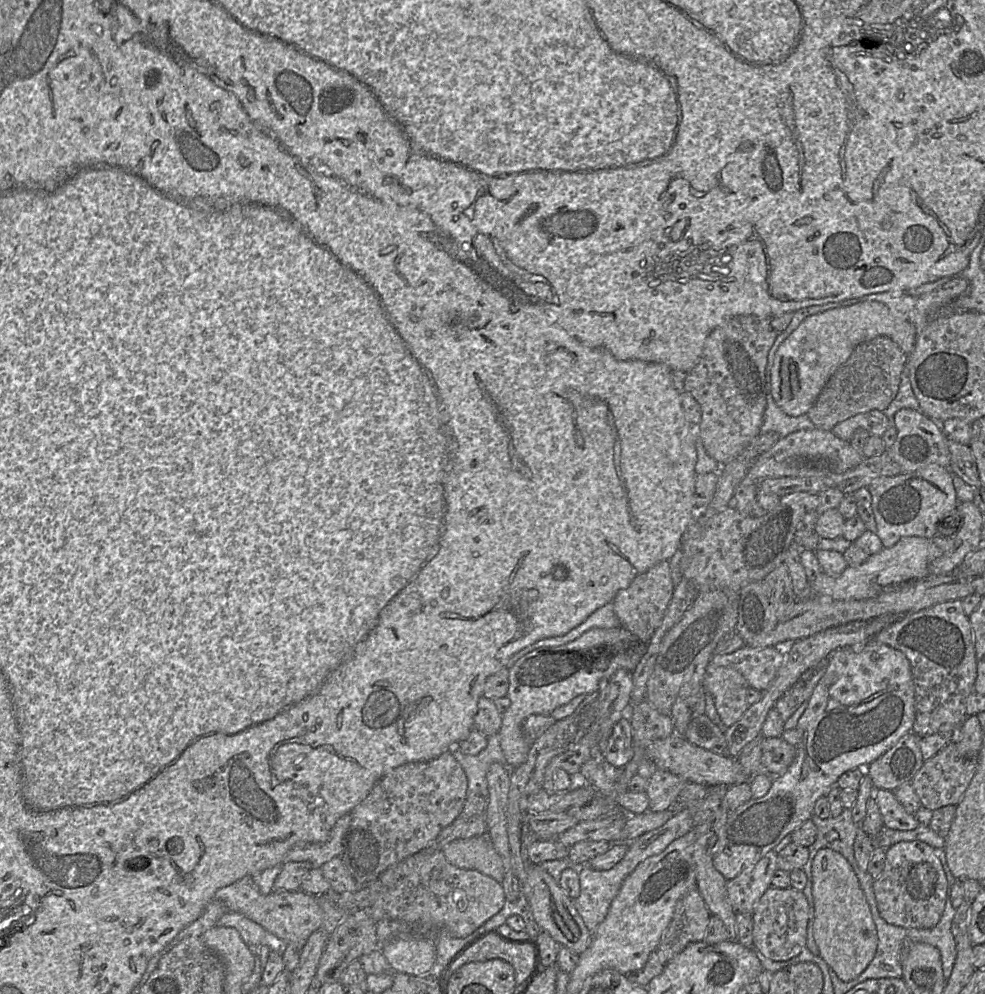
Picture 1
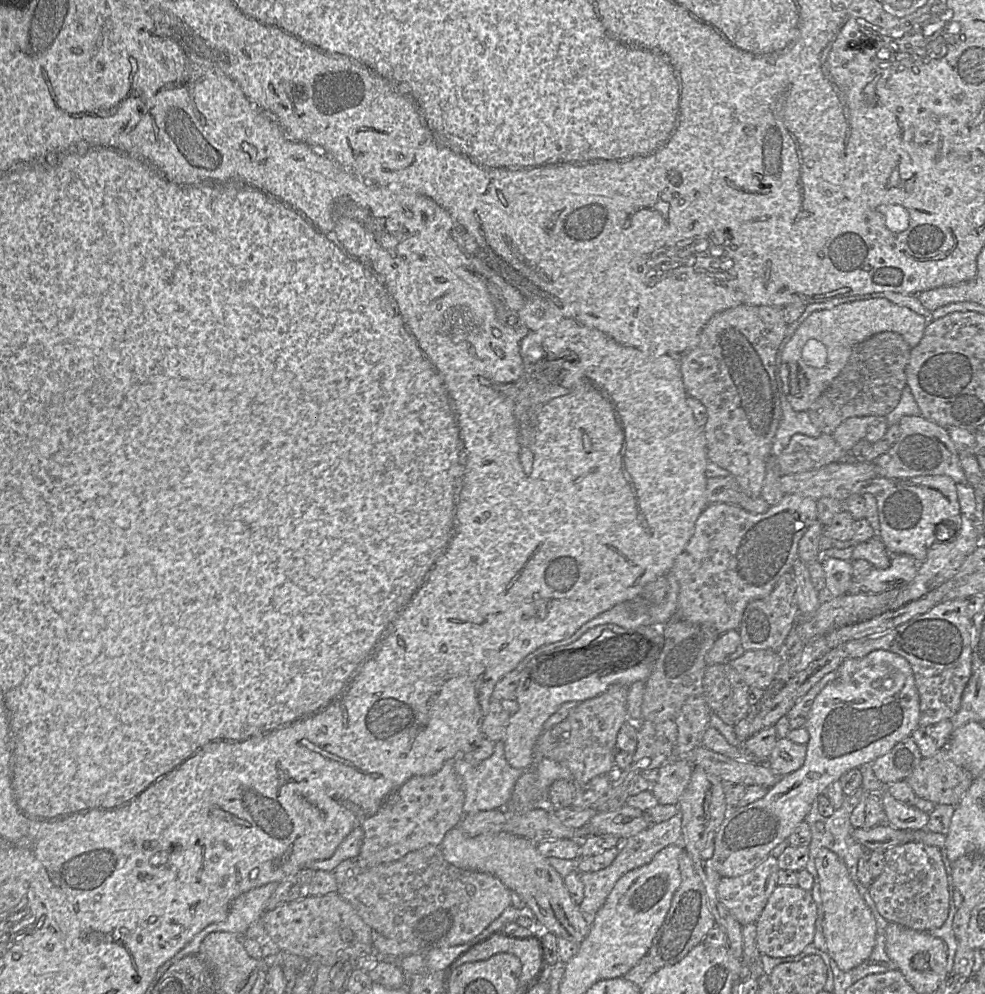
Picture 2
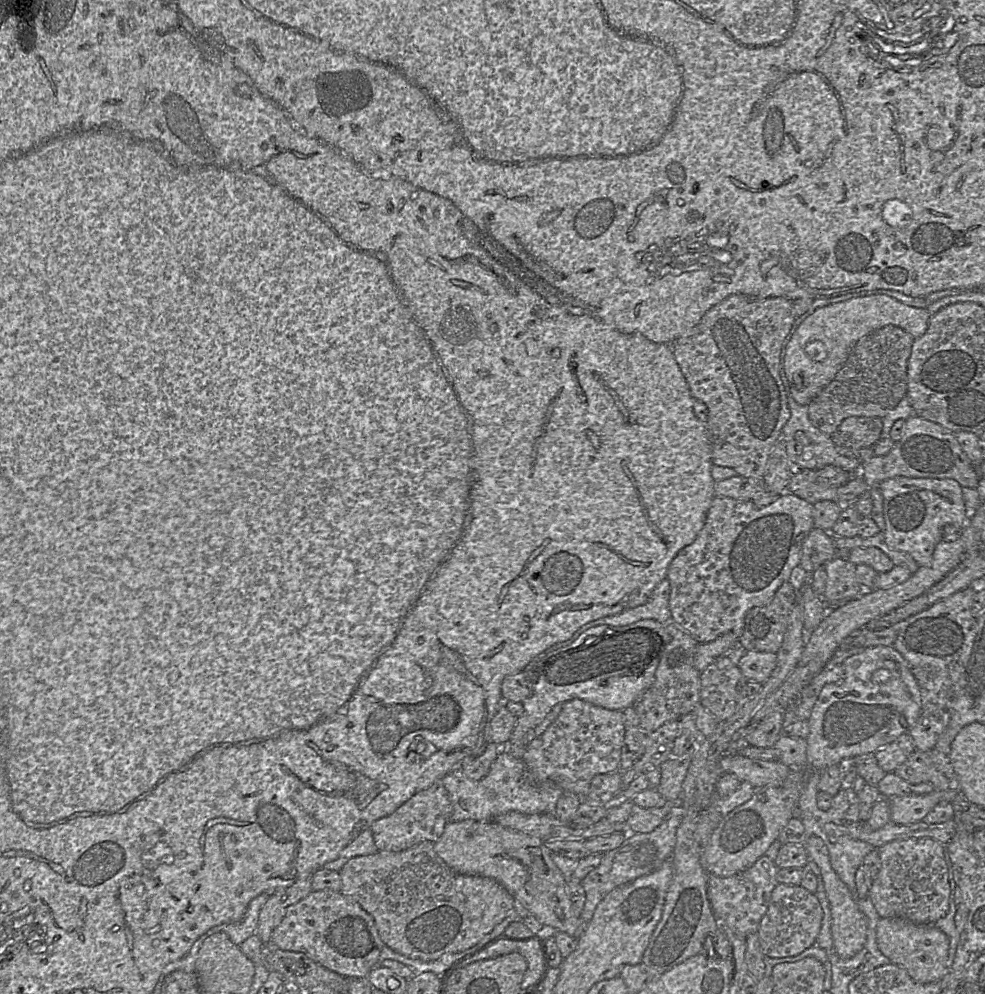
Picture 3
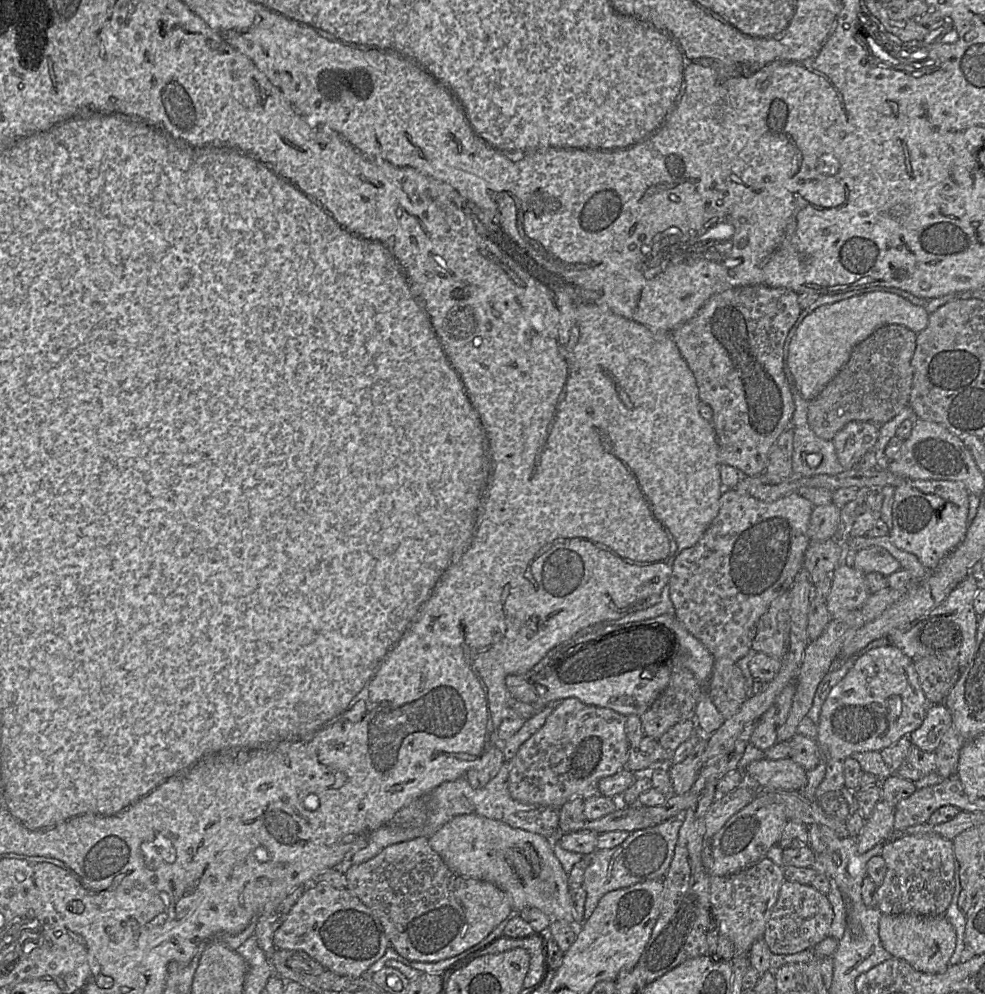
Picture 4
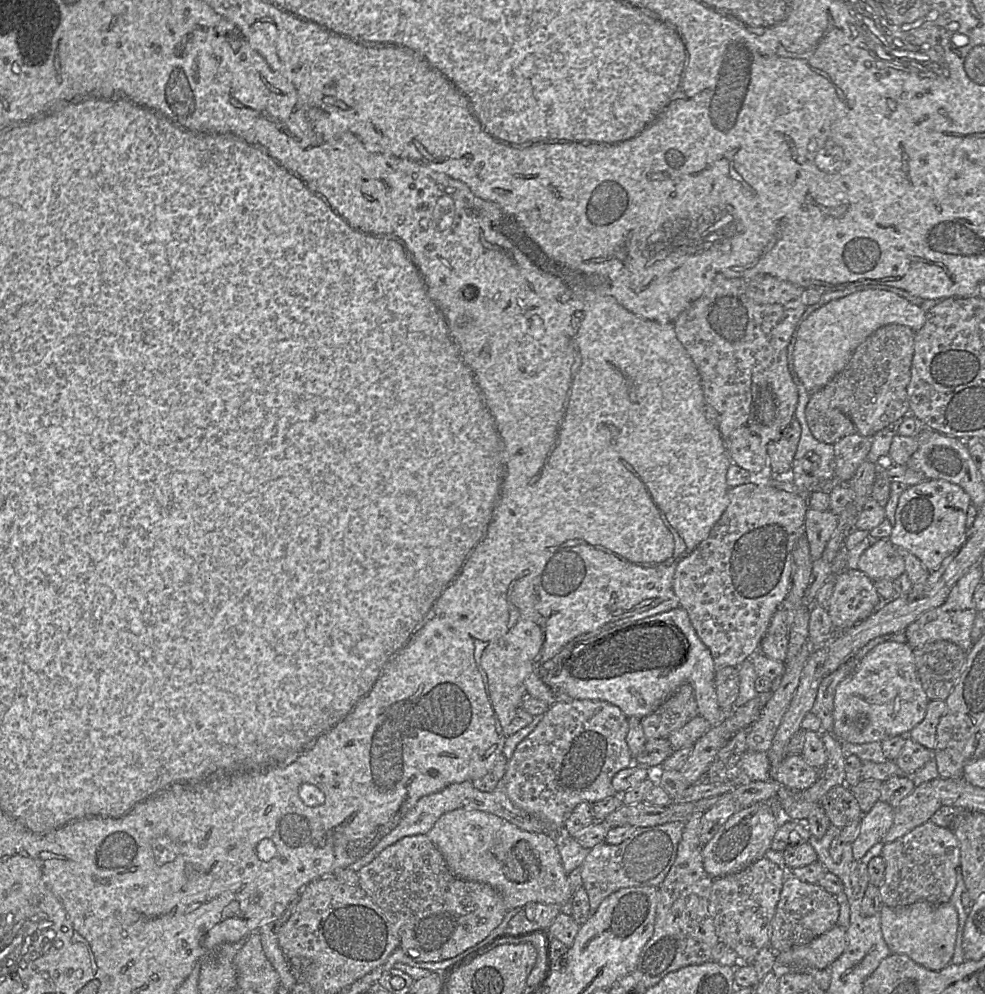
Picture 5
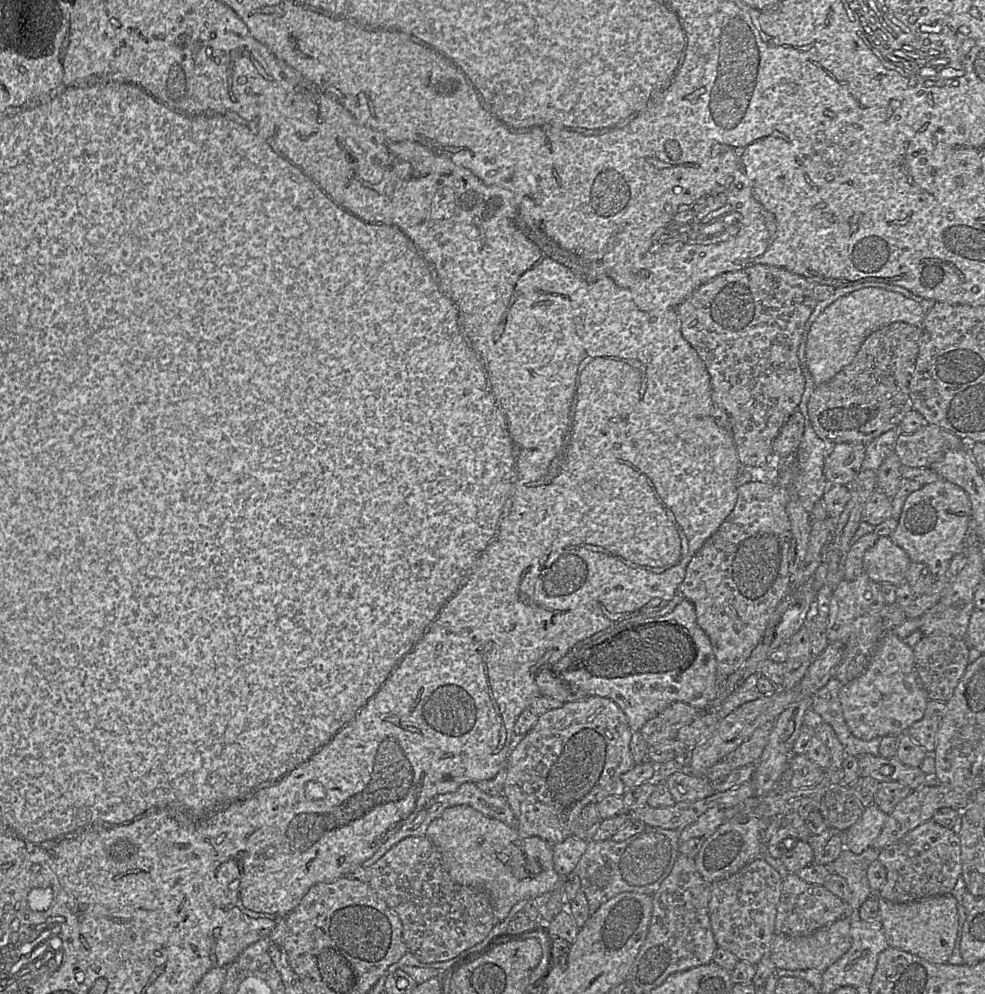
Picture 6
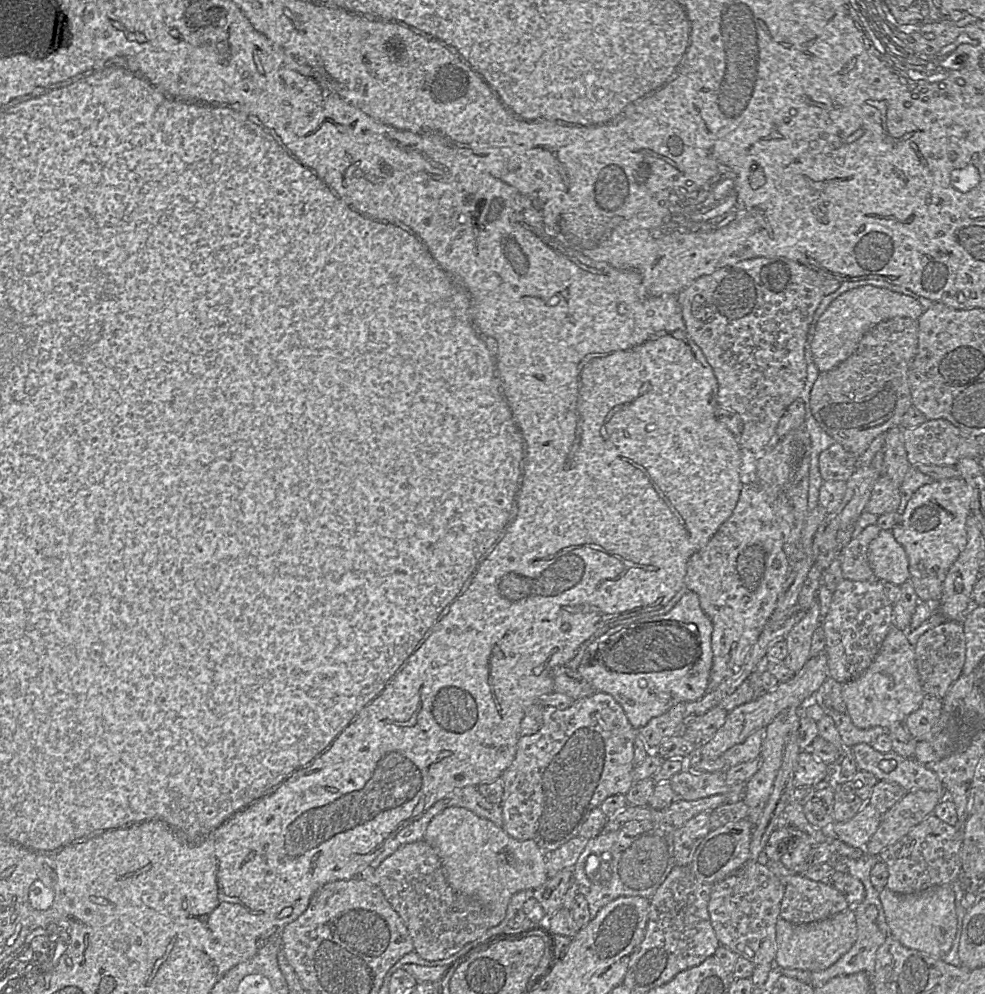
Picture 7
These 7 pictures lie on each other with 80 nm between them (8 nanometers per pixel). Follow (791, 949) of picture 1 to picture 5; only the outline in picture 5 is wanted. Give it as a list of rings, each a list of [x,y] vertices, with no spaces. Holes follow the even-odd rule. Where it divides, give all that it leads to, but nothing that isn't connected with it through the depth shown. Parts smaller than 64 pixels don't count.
[[[786,874],[770,928],[770,947],[775,953],[805,945],[832,929],[839,917],[836,897],[818,884],[811,884]]]

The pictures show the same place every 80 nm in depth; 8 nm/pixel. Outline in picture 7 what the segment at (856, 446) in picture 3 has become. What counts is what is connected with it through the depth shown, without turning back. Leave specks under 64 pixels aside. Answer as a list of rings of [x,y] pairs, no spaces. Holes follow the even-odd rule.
[[[834,443],[819,455],[819,470],[824,481],[847,483],[858,468],[858,458],[839,443]]]

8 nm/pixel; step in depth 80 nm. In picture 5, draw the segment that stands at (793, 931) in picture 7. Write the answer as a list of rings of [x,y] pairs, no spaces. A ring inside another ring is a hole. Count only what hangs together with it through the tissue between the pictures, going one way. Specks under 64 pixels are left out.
[[[835,925],[811,942],[776,953],[779,965],[807,965],[812,968],[828,968],[847,947],[847,928]]]

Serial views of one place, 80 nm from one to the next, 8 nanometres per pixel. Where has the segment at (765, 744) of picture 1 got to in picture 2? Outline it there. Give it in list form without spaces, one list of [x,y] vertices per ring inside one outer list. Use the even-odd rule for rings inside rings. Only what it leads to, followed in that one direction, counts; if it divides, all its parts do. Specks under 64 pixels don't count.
[[[784,737],[778,738],[767,760],[760,762],[765,762],[774,772],[784,776],[799,769],[803,765],[805,757],[806,757],[806,744],[798,744],[789,740],[787,737]]]

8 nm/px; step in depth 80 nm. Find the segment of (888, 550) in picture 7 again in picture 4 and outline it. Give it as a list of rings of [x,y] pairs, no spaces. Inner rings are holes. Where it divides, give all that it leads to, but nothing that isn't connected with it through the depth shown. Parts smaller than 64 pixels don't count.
[[[871,546],[857,551],[854,567],[864,574],[877,572],[885,577],[902,568],[899,561],[880,546]]]

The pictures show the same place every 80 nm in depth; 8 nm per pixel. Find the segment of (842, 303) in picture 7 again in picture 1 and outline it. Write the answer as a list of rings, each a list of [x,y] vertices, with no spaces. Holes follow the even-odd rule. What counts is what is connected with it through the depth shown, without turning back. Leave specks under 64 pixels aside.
[[[864,301],[808,316],[775,353],[770,368],[770,395],[776,405],[788,416],[807,414],[826,383],[848,360],[855,347],[878,336],[890,338],[903,352],[911,354],[918,332],[911,322],[894,316],[886,305],[876,301]]]

